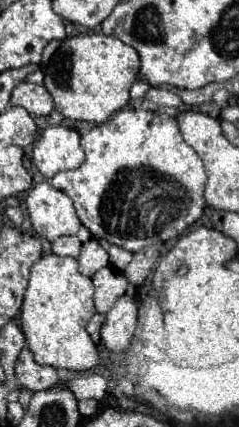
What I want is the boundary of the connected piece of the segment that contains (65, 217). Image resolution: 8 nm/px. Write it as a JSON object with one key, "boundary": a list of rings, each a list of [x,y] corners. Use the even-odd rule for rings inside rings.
{"boundary":[[[41,181],[30,189],[25,203],[35,233],[49,241],[61,235],[75,235],[81,225],[71,199],[63,191],[53,189],[49,181]]]}

